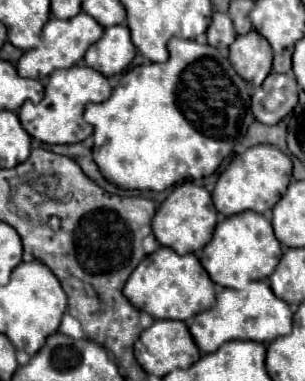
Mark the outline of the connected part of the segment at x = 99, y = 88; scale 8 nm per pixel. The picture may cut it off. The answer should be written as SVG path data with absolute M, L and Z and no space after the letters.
M75 65L75 67L69 67L69 69L57 69L49 75L49 83L45 85L45 97L41 99L41 103L33 105L31 101L23 103L21 111L19 111L19 119L21 119L21 125L23 129L35 137L37 141L43 141L43 143L49 143L49 145L55 145L55 143L79 143L83 139L87 139L91 133L93 133L93 127L83 123L83 109L87 103L103 103L105 99L109 99L111 95L111 85L107 81L107 77L103 77L99 71L87 67L87 65Z

